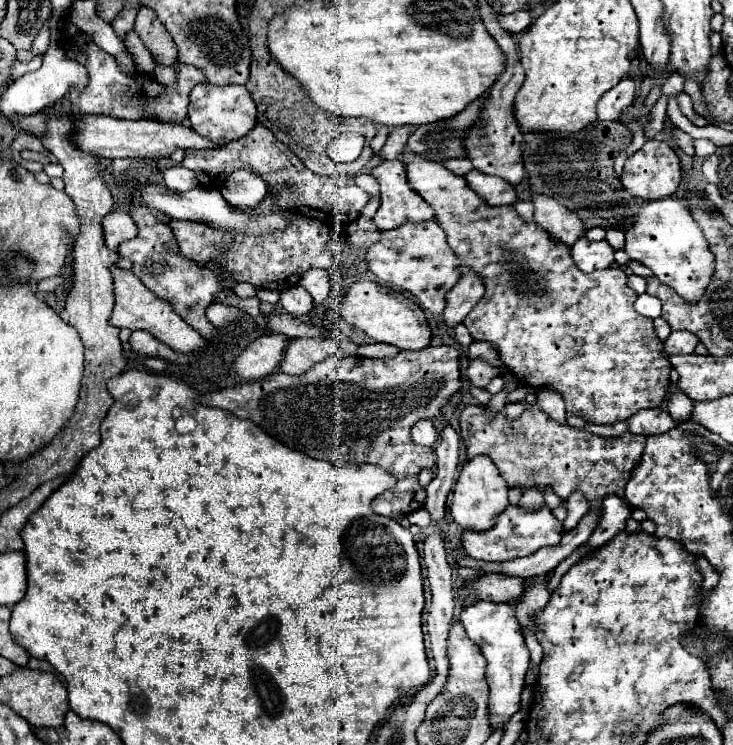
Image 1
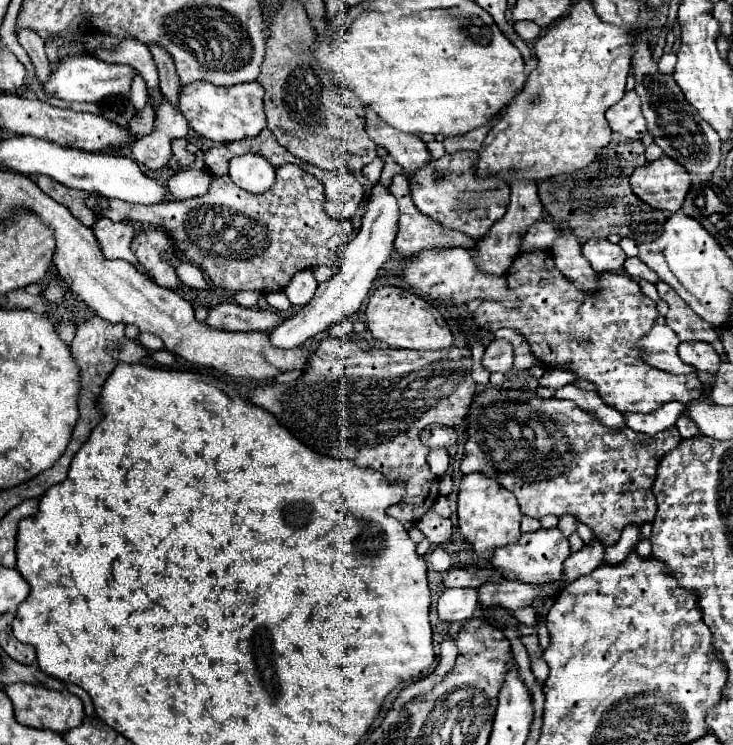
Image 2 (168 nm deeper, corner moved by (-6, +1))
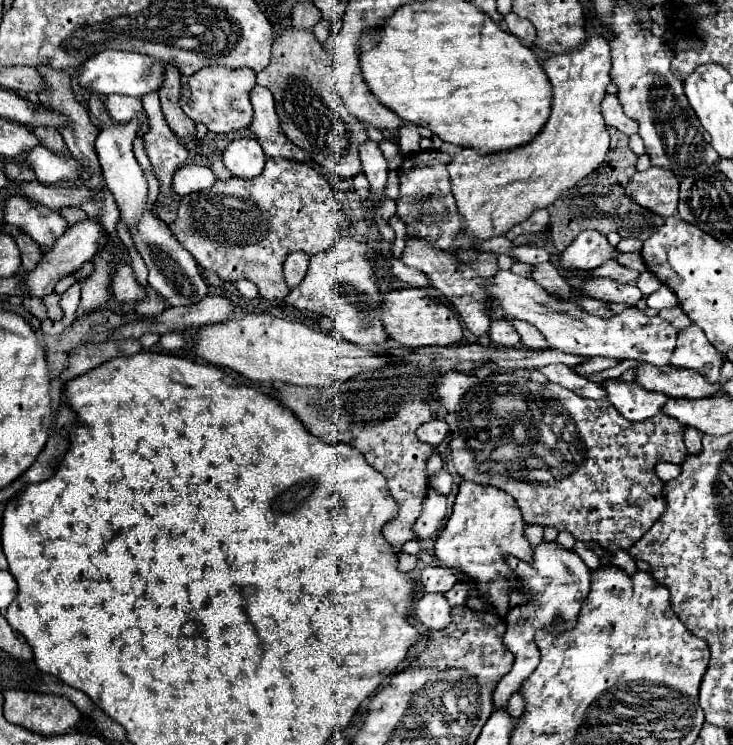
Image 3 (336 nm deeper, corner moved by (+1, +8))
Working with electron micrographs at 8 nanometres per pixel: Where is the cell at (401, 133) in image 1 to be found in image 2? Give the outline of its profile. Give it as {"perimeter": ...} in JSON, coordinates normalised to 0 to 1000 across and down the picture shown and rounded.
{"perimeter":[[[516,211],[516,213],[510,213],[508,219],[502,219],[502,221],[494,227],[494,232],[497,232],[497,238],[499,238],[505,246],[513,246],[516,238],[518,238],[518,232],[521,232],[521,224],[524,224],[524,213]]]}

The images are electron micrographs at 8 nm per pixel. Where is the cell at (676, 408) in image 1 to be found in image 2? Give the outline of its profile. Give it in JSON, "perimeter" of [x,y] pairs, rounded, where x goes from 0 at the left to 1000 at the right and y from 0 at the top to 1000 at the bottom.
{"perimeter":[[[930,554],[930,557],[928,557],[928,562],[922,565],[922,573],[925,573],[925,579],[928,579],[928,584],[930,584],[930,587],[952,584],[952,573],[947,570],[947,565],[944,565],[936,554]]]}

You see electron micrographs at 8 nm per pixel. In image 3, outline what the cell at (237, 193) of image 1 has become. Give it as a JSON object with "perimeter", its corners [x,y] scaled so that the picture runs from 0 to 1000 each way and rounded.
{"perimeter":[[[323,185],[307,199],[304,217],[318,231],[318,236],[348,239],[359,231],[362,207],[348,185]]]}

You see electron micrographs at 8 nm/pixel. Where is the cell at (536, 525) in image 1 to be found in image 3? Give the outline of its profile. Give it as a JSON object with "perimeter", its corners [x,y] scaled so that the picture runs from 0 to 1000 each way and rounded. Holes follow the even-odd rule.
{"perimeter":[[[741,728],[741,730],[730,733],[727,736],[727,757],[719,757],[714,752],[703,752],[703,749],[697,749],[692,754],[697,754],[697,762],[703,762],[703,770],[708,773],[708,779],[714,784],[711,795],[714,797],[738,797],[738,800],[730,800],[724,808],[700,816],[694,821],[694,827],[689,830],[692,848],[686,854],[686,864],[703,881],[703,891],[697,897],[697,902],[673,926],[670,937],[673,937],[675,953],[692,950],[697,932],[705,929],[708,918],[733,897],[735,872],[727,872],[730,848],[746,846],[752,851],[763,851],[765,846],[784,843],[784,832],[793,819],[793,811],[798,808],[801,797],[806,795],[806,765],[798,760],[798,754],[784,741],[768,738],[760,728]],[[757,832],[768,835],[765,846],[754,840]]]}

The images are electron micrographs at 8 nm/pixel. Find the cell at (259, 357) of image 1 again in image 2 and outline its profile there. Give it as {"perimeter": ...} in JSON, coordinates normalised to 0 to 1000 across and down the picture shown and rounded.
{"perimeter":[[[513,246],[508,259],[505,259],[505,272],[494,289],[494,302],[491,310],[480,318],[480,323],[472,332],[469,340],[469,353],[464,366],[458,366],[453,374],[447,374],[445,380],[437,380],[431,388],[428,401],[423,404],[423,409],[412,412],[401,426],[387,428],[371,447],[368,447],[368,460],[377,468],[404,468],[409,466],[417,455],[428,452],[431,447],[439,447],[442,442],[447,442],[450,436],[483,423],[494,404],[499,401],[508,377],[513,374],[518,358],[532,348],[535,334],[538,334],[538,310],[543,307],[543,272],[540,267],[532,262],[532,256]]]}

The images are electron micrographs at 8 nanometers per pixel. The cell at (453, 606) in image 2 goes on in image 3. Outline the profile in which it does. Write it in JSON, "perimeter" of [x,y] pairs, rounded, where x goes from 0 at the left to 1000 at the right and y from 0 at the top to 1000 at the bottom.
{"perimeter":[[[577,797],[566,816],[563,827],[585,846],[604,846],[615,835],[615,813],[610,811],[604,797]]]}

